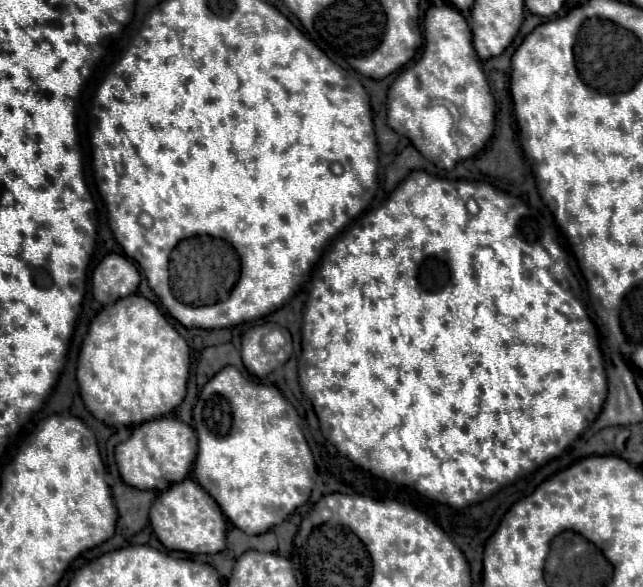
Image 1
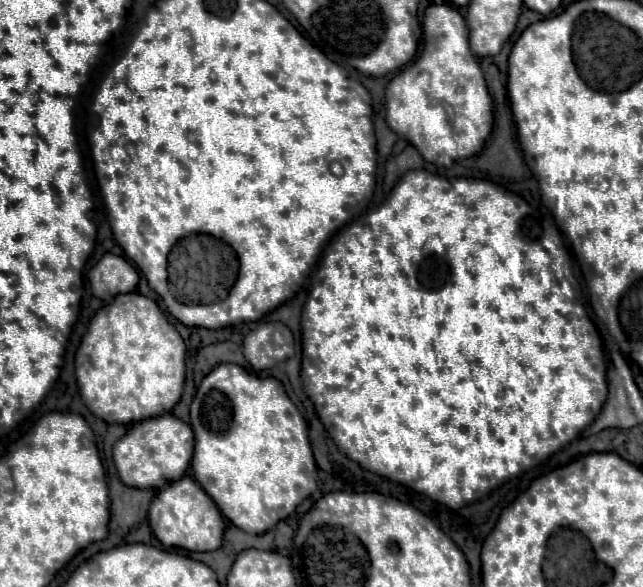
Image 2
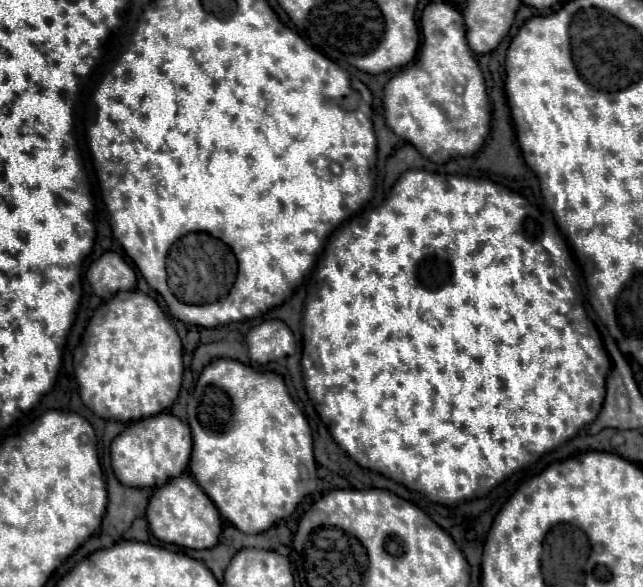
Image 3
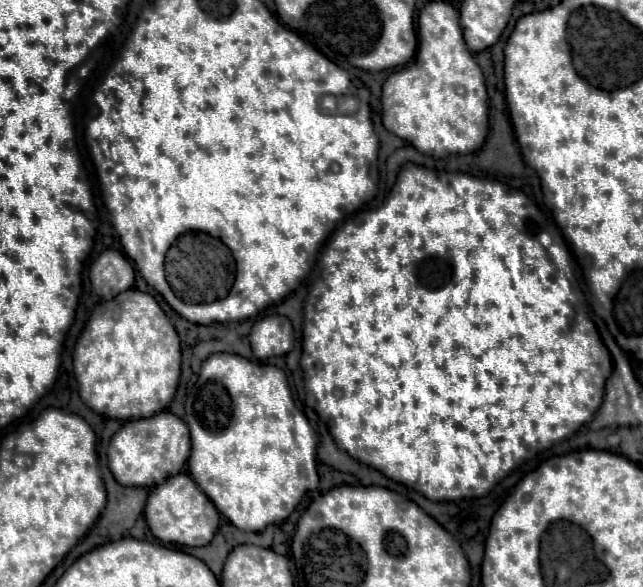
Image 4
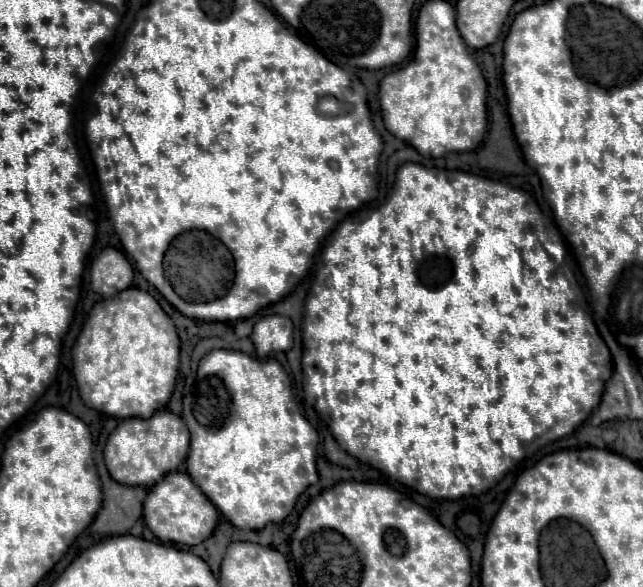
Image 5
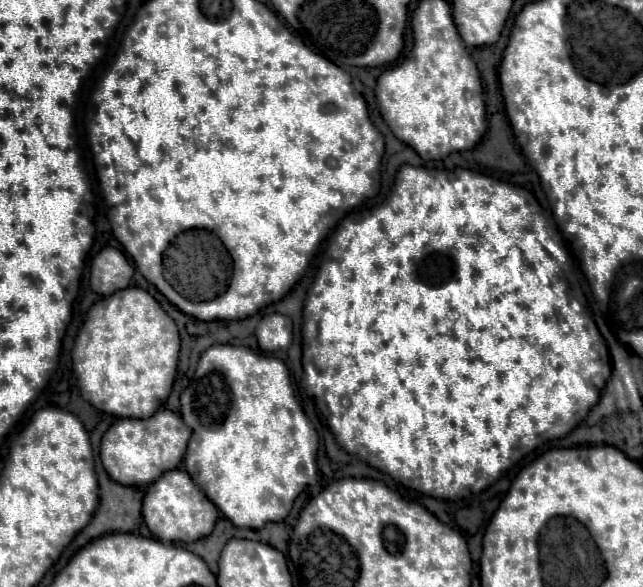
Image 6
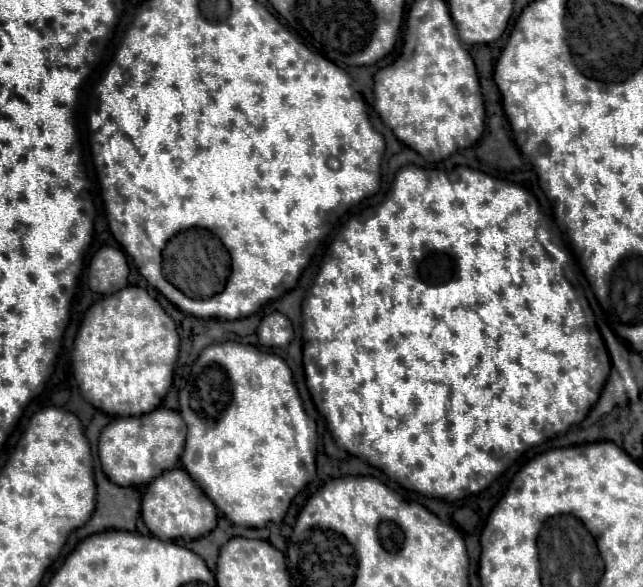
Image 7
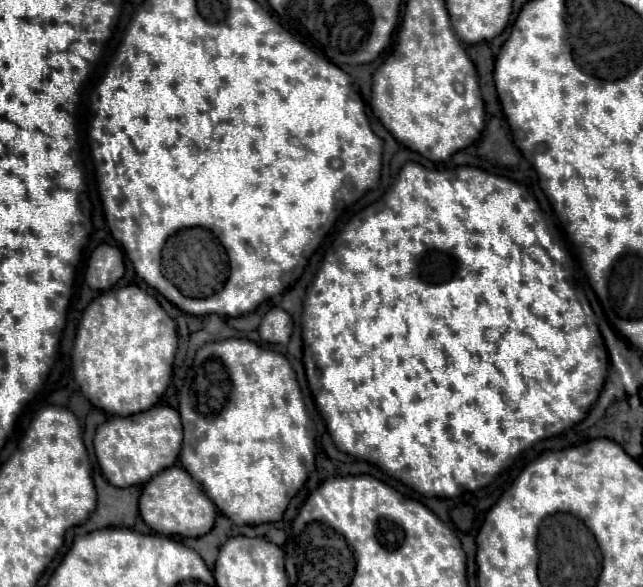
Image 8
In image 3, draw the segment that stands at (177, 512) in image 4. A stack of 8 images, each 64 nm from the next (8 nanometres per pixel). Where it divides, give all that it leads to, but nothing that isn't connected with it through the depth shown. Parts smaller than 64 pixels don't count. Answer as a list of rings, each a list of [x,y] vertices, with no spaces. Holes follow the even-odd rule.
[[[186,474],[170,480],[166,486],[162,486],[154,492],[154,496],[150,498],[150,504],[146,508],[146,518],[148,518],[152,534],[160,542],[194,548],[194,550],[214,548],[218,544],[220,532],[222,532],[222,518],[220,518],[218,508],[202,492],[202,488],[198,488],[196,480]]]

